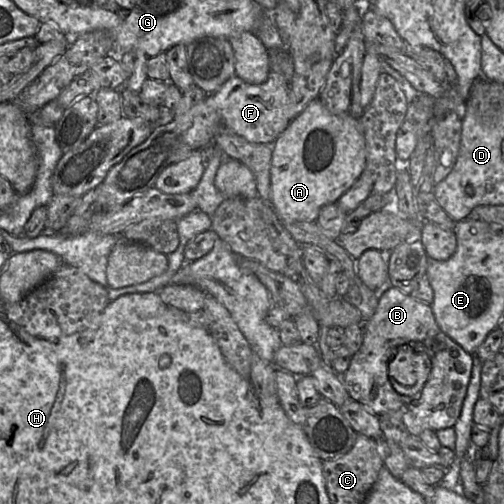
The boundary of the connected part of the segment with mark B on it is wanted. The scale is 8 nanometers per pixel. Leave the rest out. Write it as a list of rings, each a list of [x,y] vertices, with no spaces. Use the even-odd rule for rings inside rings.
[[[387,284],[379,294],[379,301],[375,313],[362,324],[363,343],[360,349],[351,357],[348,369],[341,375],[343,384],[349,397],[361,403],[365,408],[377,416],[388,411],[400,411],[402,420],[410,435],[419,436],[424,430],[438,431],[453,427],[457,422],[473,367],[473,354],[465,351],[459,344],[447,336],[437,325],[431,305],[405,294],[396,287]],[[410,342],[420,342],[427,348],[431,359],[431,370],[423,388],[413,396],[398,394],[388,378],[388,364],[397,353],[397,347]]]

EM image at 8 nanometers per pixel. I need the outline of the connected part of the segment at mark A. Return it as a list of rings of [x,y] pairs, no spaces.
[[[319,98],[310,101],[276,138],[270,163],[271,206],[282,222],[315,221],[320,209],[336,203],[363,173],[366,147],[360,119],[350,114],[333,114]]]

